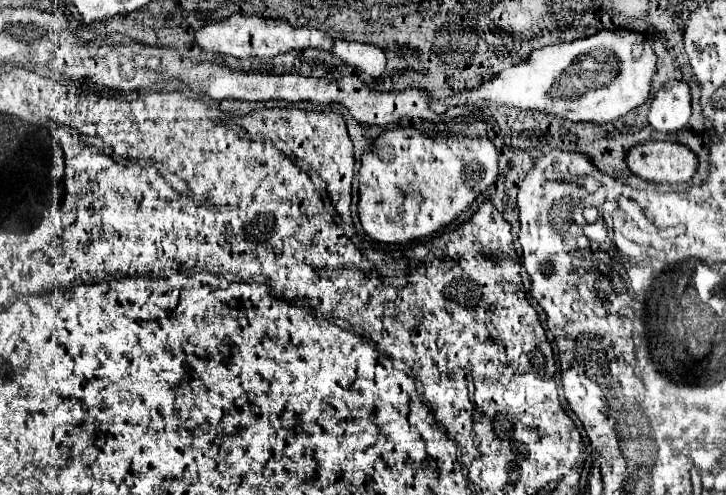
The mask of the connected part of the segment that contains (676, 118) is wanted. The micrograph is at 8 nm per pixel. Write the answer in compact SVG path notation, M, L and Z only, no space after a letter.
M668 81L650 103L648 123L660 133L682 129L690 119L690 91L684 81Z

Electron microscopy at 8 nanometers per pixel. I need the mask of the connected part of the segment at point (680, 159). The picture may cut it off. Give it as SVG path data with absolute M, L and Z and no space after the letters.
M650 141L638 143L626 153L628 169L654 183L684 183L696 173L696 155L680 143Z

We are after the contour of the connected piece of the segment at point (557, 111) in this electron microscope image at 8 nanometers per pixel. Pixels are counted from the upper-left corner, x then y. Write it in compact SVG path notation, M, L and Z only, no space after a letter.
M628 29L600 31L572 43L534 49L526 61L502 69L492 79L482 81L482 85L430 101L430 111L442 115L462 105L478 107L482 103L496 103L522 111L540 111L572 123L602 125L642 105L648 99L654 73L656 53L642 33Z

